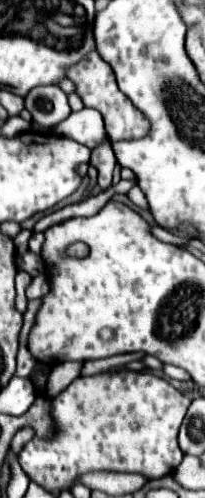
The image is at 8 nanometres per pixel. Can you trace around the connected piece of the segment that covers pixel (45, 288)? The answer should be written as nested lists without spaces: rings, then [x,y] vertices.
[[[45,273],[37,275],[33,279],[33,283],[27,287],[27,299],[41,299],[45,297],[47,293],[51,291],[51,283],[49,283],[49,277]]]

